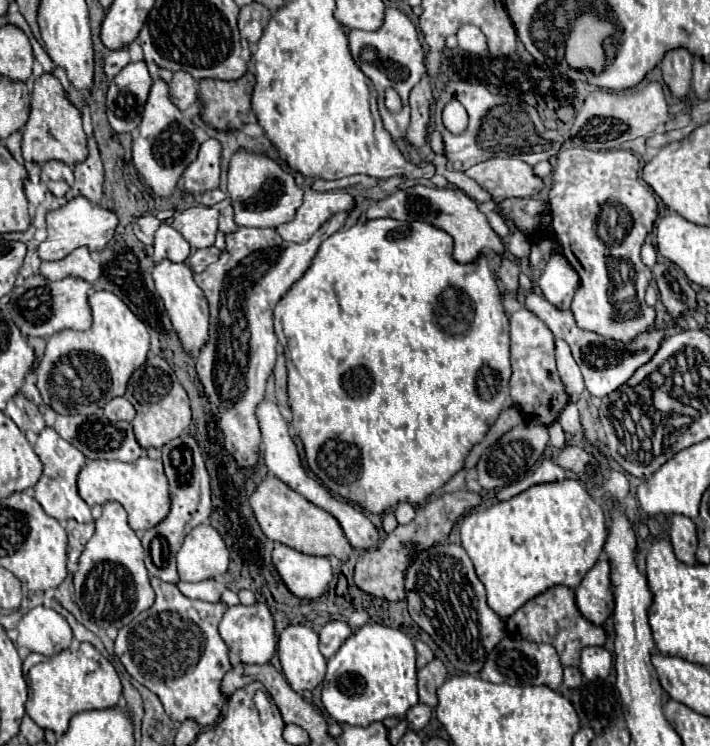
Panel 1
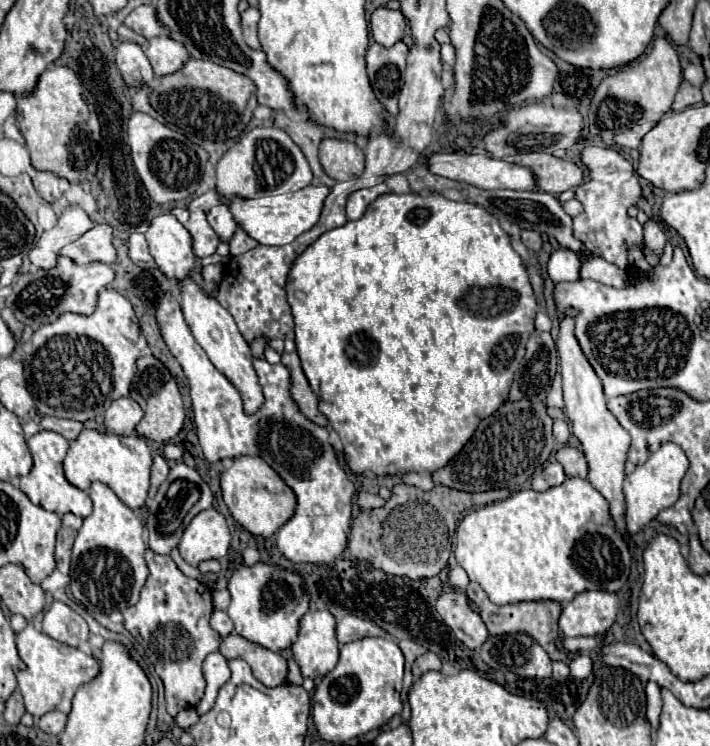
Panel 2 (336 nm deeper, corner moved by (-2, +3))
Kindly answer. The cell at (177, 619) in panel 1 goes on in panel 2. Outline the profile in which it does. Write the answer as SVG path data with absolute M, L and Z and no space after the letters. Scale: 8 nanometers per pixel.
M148 549L146 563L150 577L140 593L140 601L124 611L124 627L144 647L144 655L164 683L168 713L176 717L178 711L196 707L202 699L206 687L202 677L202 661L212 651L220 649L222 637L210 627L214 607L212 593L206 585L186 577L174 565L170 555L158 555Z

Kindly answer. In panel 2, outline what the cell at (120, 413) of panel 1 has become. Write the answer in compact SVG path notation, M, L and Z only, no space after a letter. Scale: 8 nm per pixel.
M116 399L104 415L104 425L108 431L118 435L132 435L134 427L142 419L142 409L134 399Z

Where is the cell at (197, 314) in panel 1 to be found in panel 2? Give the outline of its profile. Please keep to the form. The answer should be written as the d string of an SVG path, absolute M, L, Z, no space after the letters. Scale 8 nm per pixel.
M170 213L152 219L150 229L146 231L146 241L158 269L168 279L180 283L180 279L186 279L190 275L196 265L192 237L186 227L178 223Z

